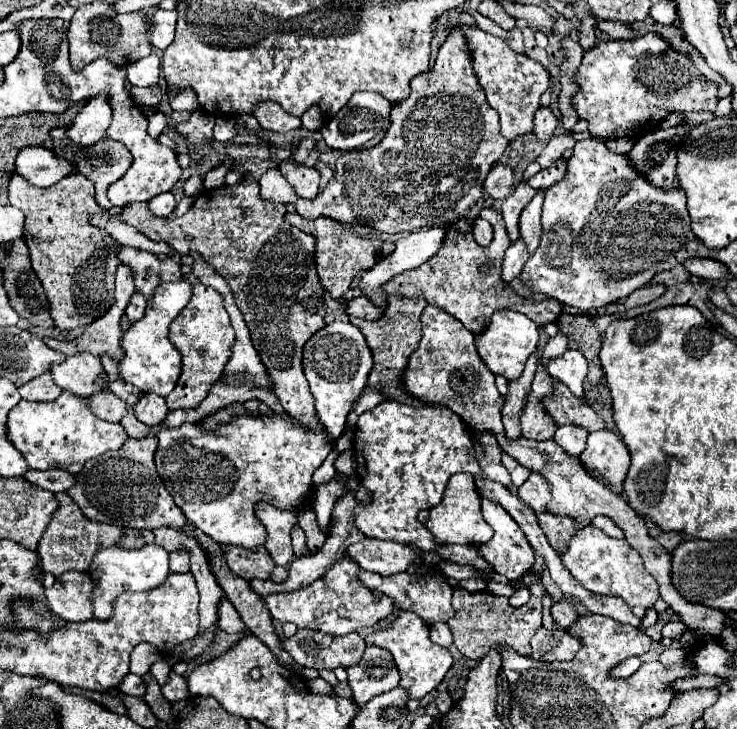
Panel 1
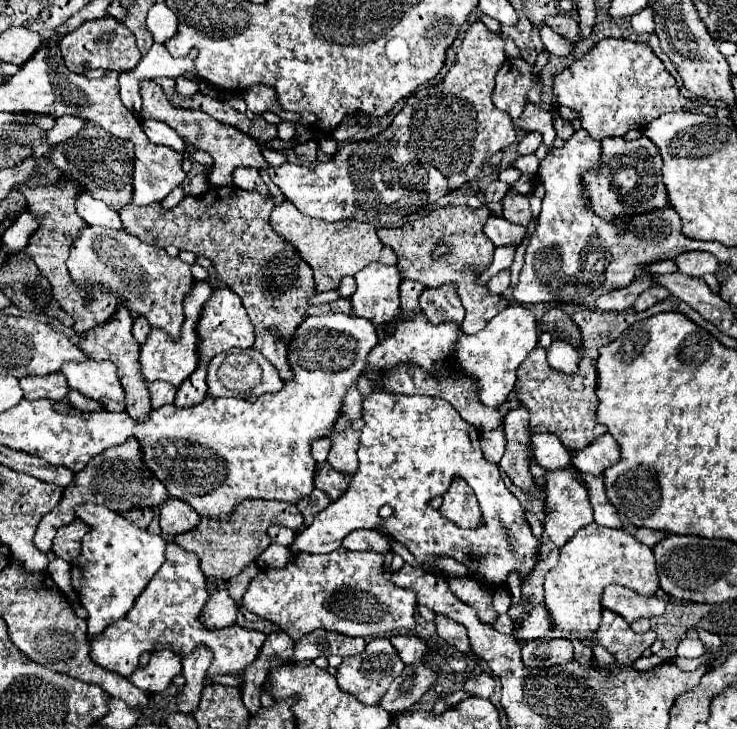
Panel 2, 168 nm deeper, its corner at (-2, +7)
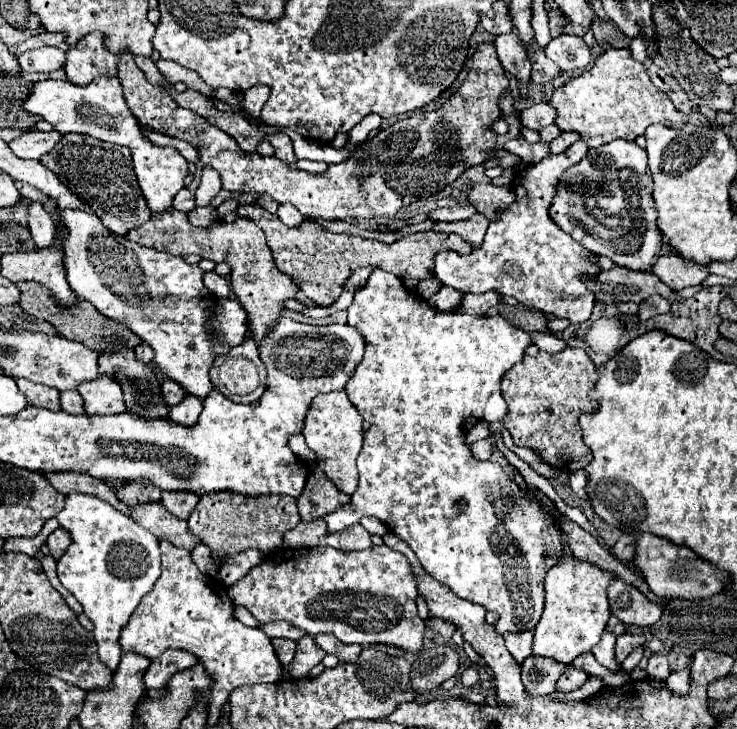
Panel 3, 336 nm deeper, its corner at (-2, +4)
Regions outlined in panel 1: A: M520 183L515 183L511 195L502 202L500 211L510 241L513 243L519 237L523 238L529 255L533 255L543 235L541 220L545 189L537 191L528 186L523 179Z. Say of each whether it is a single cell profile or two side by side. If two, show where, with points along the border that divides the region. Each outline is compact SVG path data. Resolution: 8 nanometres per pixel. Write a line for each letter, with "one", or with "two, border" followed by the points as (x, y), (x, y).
A: two, border (538, 191), (520, 212), (518, 218), (520, 236)

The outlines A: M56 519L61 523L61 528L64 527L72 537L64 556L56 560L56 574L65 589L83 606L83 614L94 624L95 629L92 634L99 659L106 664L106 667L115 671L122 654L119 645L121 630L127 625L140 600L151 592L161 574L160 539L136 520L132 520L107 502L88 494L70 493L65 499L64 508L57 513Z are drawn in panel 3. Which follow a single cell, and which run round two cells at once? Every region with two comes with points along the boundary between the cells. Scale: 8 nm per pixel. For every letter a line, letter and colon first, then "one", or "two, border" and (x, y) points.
A: one

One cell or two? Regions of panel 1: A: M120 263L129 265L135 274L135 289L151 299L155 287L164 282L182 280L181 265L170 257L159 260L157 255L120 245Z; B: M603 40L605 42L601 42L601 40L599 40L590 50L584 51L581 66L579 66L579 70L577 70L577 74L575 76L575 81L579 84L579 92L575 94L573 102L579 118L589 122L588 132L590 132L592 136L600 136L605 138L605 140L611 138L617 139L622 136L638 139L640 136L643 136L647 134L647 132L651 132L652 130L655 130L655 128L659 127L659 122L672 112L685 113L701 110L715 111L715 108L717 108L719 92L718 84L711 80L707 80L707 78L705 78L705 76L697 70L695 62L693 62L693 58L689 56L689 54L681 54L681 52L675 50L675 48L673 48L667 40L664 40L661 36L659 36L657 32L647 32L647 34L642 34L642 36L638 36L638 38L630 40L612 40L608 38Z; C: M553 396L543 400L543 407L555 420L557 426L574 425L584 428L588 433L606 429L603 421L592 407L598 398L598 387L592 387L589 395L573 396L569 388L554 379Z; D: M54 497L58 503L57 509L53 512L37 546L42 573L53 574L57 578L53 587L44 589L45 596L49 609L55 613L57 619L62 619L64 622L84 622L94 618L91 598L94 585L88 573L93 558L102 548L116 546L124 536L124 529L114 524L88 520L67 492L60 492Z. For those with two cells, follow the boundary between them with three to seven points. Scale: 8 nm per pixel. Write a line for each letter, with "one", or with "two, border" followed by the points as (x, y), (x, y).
A: one
B: one
C: one
D: two, border (87, 573), (68, 570), (57, 578)

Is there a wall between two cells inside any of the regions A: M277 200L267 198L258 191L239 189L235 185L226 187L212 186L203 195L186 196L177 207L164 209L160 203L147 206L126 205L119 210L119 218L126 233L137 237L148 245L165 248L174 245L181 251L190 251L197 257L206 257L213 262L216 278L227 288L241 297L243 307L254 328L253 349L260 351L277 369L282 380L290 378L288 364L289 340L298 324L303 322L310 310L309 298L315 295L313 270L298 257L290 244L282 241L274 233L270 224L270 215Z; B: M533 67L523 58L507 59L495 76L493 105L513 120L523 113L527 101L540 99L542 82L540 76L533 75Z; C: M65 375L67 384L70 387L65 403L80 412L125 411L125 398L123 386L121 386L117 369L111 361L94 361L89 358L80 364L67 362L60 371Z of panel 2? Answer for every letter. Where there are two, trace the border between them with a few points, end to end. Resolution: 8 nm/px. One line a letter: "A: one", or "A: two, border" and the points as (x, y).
A: one
B: one
C: two, border (70, 390), (75, 389), (89, 399), (95, 400), (102, 409)

